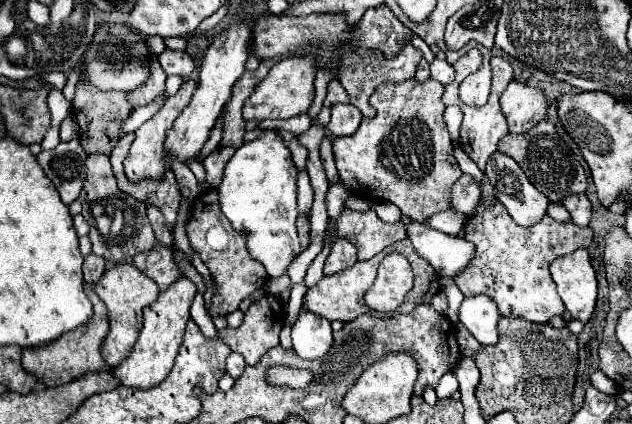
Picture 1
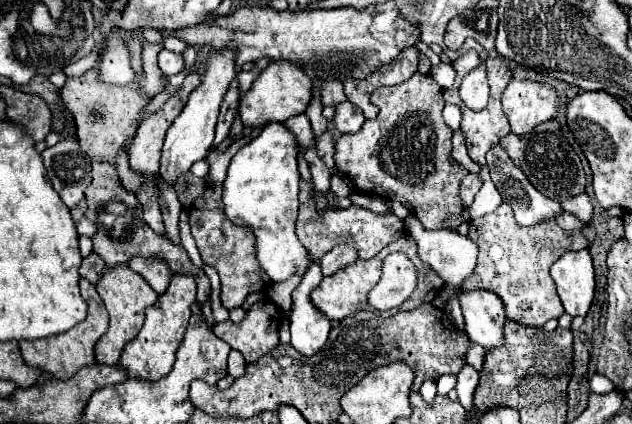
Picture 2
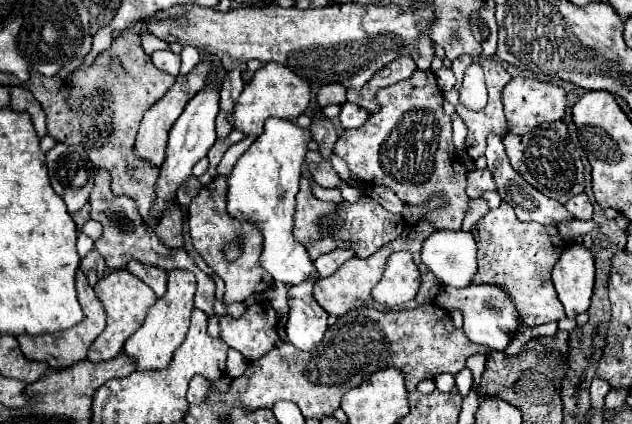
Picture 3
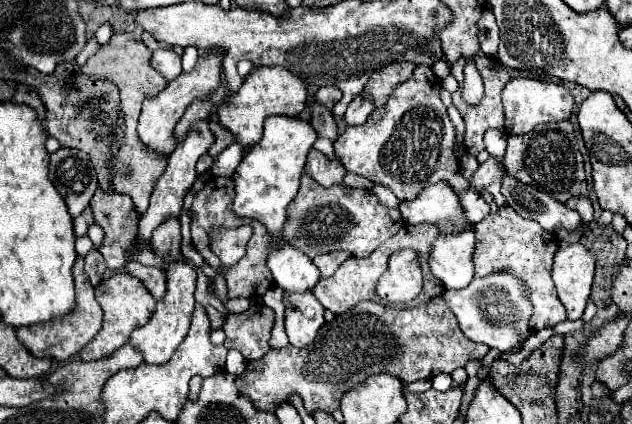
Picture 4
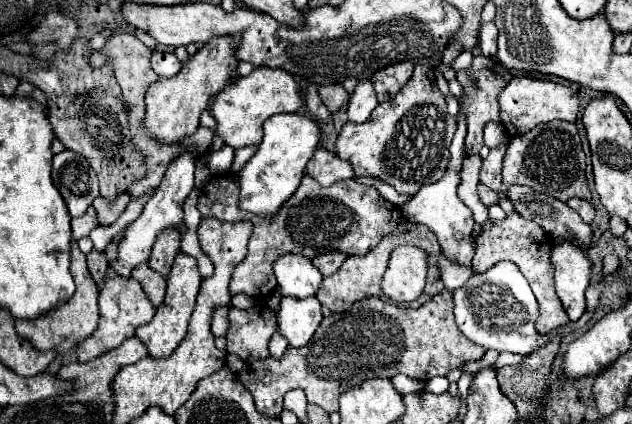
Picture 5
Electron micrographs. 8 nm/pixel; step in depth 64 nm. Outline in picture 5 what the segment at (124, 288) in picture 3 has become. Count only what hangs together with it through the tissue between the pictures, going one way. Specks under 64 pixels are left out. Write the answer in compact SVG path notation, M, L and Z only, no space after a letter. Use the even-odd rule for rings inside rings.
M114 276L104 282L104 286L100 288L100 294L98 294L98 306L100 306L100 322L98 322L96 332L90 338L86 338L84 342L80 342L76 348L76 356L80 362L94 360L96 356L100 356L104 352L118 348L126 338L134 336L134 330L138 326L148 324L156 312L156 308L152 306L148 296L140 288L140 284L134 278L124 280L124 276Z

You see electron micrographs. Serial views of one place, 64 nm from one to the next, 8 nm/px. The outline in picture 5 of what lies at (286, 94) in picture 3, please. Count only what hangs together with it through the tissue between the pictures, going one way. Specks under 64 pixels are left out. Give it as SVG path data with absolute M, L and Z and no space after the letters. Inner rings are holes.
M266 66L254 68L248 76L240 76L234 84L226 86L214 96L212 116L218 122L218 134L232 148L254 146L262 142L262 124L274 114L296 112L302 106L302 90L292 74L282 68L272 70Z

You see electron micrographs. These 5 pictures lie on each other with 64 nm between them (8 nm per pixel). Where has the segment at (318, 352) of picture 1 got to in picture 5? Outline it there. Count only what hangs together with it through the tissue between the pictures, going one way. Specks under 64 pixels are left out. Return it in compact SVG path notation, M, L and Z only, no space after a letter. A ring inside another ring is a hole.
M316 296L310 298L282 298L278 312L280 332L288 338L290 346L300 348L308 344L322 322L322 306Z

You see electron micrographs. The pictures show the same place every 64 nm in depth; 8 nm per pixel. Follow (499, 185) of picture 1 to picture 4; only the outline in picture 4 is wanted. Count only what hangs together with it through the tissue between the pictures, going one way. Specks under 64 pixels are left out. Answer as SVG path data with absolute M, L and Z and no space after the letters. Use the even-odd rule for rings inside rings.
M487 130L484 135L484 143L485 149L490 156L496 156L496 160L500 162L500 166L502 166L502 162L504 162L504 152L506 152L506 132L504 130ZM502 170L502 194L520 216L536 220L548 232L558 232L560 228L576 230L582 224L580 216L574 210L566 208L562 202L548 196L546 192L540 192L528 184L520 184L520 180L508 176L504 170Z

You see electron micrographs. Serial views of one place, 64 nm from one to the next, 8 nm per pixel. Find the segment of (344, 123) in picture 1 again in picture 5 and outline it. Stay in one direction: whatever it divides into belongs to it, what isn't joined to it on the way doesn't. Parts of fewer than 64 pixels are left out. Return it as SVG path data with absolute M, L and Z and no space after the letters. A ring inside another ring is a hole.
M364 80L356 86L354 94L350 96L350 104L348 104L348 122L366 122L372 114L372 110L378 106L376 102L376 92L372 88L370 80Z

